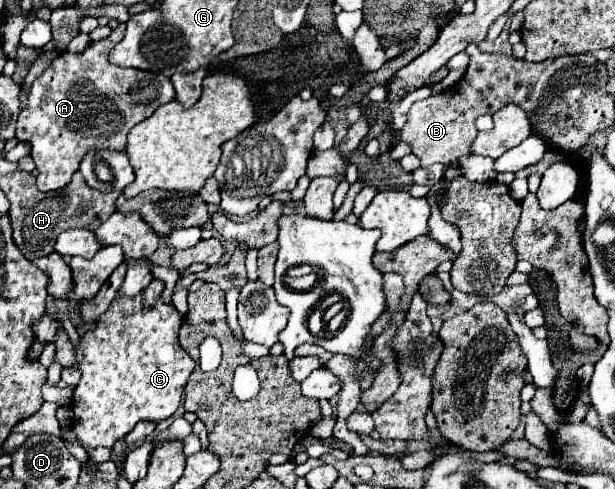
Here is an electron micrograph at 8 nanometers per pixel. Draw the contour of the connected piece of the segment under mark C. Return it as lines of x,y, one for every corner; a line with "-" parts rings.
143,291
135,297
119,295
113,299
109,309
97,319
95,329
87,331
79,337
79,343
73,345
67,337
67,331
61,327
55,333
55,349
57,349
57,361
63,367
75,367
81,371
81,381
75,387
75,395
71,401
73,409
73,429
77,437
89,445
89,447
113,447
117,439
123,439
139,421
163,421
171,417
179,403
183,389
187,385
187,379
197,365
189,353
179,345
179,327
183,323
183,315
175,309
173,303
163,303
161,297
147,307
143,305

